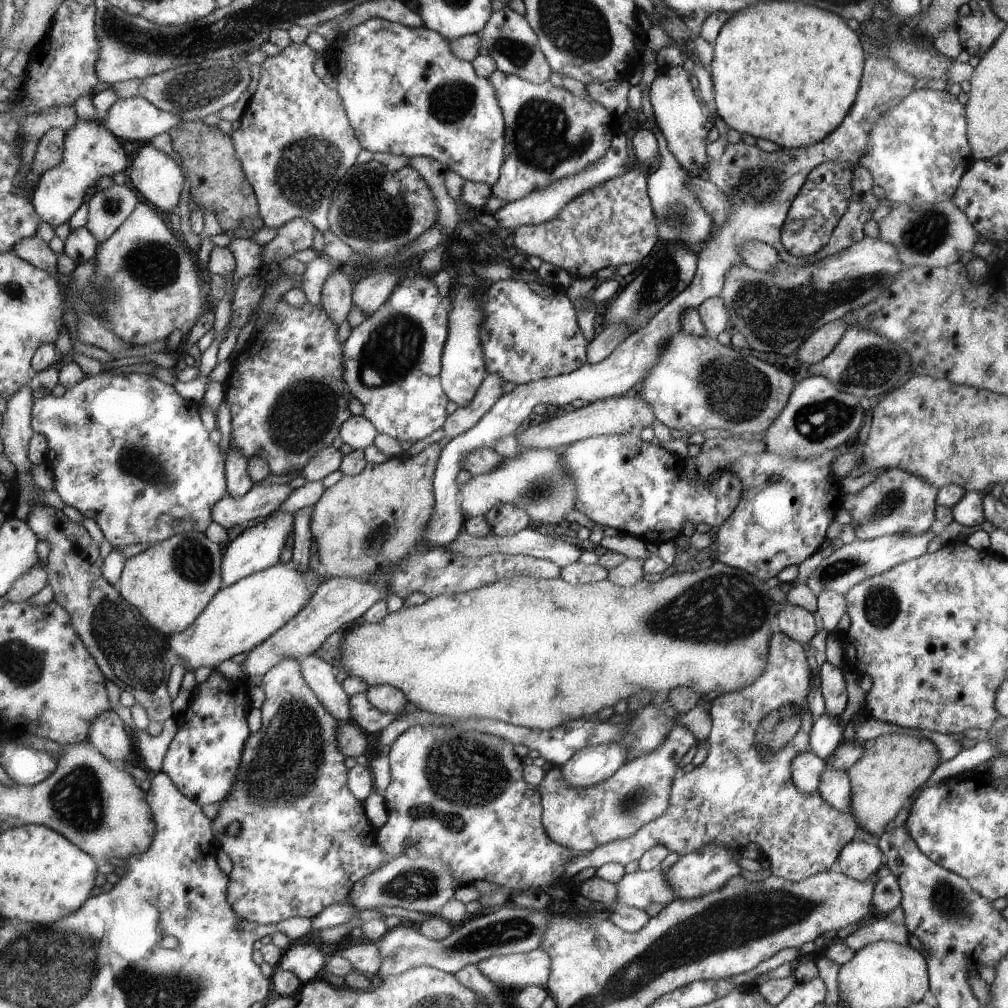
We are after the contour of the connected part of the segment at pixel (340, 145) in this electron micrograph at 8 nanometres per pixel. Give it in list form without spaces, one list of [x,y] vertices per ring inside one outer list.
[[[304,42],[290,44],[278,56],[268,57],[260,64],[261,76],[256,92],[239,118],[240,126],[231,134],[243,171],[258,197],[260,216],[270,228],[279,229],[289,220],[300,217],[309,220],[322,233],[328,231],[331,227],[332,195],[343,176],[355,166],[356,156],[363,147],[339,92],[330,90],[312,72],[312,62],[316,62],[316,56],[316,51]]]

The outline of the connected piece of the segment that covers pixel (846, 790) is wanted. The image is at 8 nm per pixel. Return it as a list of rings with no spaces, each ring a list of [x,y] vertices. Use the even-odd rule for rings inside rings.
[[[824,769],[820,775],[820,784],[817,788],[825,801],[842,812],[851,810],[851,777],[846,771]]]

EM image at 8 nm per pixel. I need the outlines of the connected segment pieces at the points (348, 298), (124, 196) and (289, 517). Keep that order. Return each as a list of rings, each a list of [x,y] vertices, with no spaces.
[[[339,267],[326,279],[321,290],[322,308],[336,325],[347,320],[348,312],[352,310],[353,288],[347,274],[347,269]]]
[[[127,180],[103,191],[94,191],[89,197],[89,220],[87,227],[104,244],[116,234],[132,214],[142,198]]]
[[[276,510],[264,522],[247,528],[236,540],[226,543],[227,551],[223,558],[223,585],[225,587],[251,574],[263,571],[279,562],[280,553],[286,544],[288,534],[293,532],[294,517],[292,513]]]

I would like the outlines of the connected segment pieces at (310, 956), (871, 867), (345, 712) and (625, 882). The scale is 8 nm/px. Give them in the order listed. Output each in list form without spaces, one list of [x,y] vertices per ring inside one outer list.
[[[312,938],[292,942],[276,968],[293,972],[303,984],[320,977],[325,958],[322,950],[318,948],[319,943]]]
[[[852,840],[843,848],[835,868],[854,880],[865,881],[884,865],[886,857],[876,843]]]
[[[315,654],[299,657],[298,660],[302,662],[303,676],[307,683],[311,685],[328,712],[342,723],[351,722],[349,697],[342,689],[342,684],[336,682],[338,668]]]
[[[640,868],[633,873],[626,873],[618,882],[617,900],[613,906],[629,906],[644,909],[650,902],[659,902],[662,905],[670,904],[677,898],[672,887],[669,887],[666,875],[661,869],[642,871]]]

